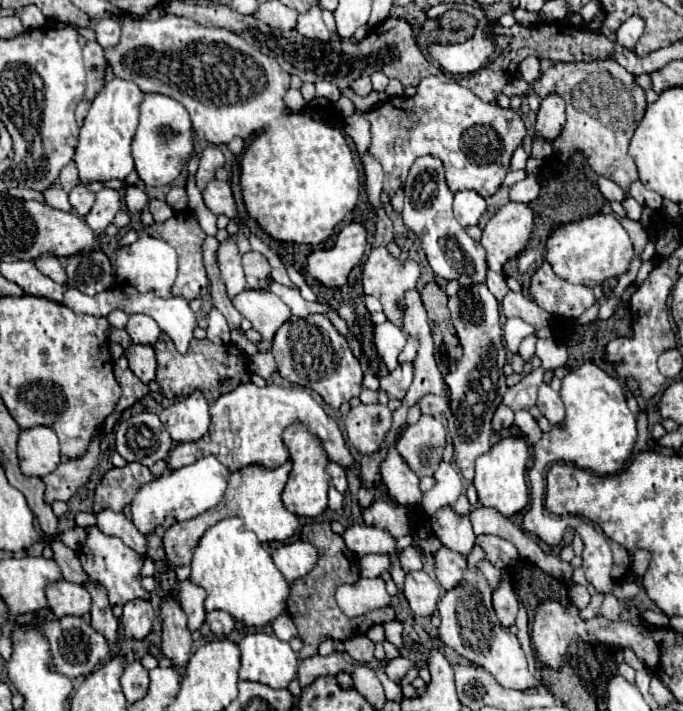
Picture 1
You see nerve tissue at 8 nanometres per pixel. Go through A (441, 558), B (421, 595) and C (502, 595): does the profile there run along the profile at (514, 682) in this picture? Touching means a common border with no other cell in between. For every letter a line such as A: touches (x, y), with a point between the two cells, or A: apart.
A: touches (461, 578)
B: touches (437, 604)
C: touches (496, 613)

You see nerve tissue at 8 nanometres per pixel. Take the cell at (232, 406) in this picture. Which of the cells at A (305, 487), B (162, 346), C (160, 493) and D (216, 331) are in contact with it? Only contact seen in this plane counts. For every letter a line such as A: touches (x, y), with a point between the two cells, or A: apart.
A: touches (306, 430)
B: touches (232, 389)
C: touches (222, 463)
D: apart

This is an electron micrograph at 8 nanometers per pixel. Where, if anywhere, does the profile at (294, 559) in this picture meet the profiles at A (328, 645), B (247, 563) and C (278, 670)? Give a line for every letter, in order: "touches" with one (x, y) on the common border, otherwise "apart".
A: apart
B: touches (279, 569)
C: apart

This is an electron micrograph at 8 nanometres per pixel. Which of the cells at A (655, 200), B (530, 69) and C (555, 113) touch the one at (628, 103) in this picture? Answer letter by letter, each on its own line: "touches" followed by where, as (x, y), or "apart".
A: touches (631, 182)
B: touches (539, 78)
C: touches (565, 111)

